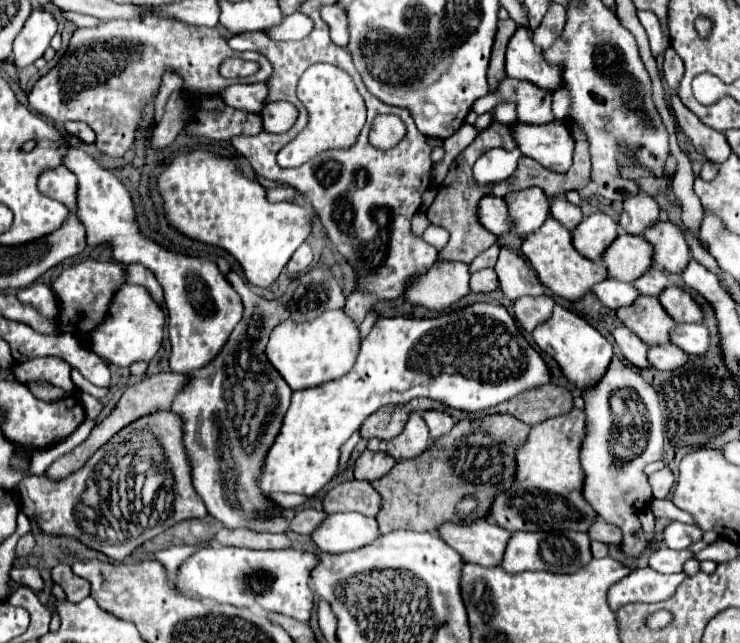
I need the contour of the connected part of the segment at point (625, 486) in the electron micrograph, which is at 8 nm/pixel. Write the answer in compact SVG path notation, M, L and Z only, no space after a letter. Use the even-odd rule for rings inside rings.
M613 355L607 375L583 391L587 413L587 437L581 447L581 467L585 471L585 499L607 523L621 527L621 549L627 557L637 557L647 545L647 537L637 519L637 509L645 507L651 497L651 485L643 473L645 465L659 461L663 451L663 415L657 391L643 381L623 359Z

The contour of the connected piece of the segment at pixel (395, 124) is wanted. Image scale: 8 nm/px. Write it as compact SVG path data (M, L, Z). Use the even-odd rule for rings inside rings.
M381 115L375 119L371 133L369 133L369 141L379 147L379 149L389 149L391 145L395 147L401 139L403 139L403 121L395 115Z

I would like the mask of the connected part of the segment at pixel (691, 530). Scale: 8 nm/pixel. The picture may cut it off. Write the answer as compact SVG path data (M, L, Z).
M671 521L665 527L665 545L669 549L687 549L689 545L701 541L703 531L693 525L685 525L679 521Z

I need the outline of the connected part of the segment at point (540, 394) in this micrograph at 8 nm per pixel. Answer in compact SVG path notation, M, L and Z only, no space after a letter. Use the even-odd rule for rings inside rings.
M545 385L537 391L527 391L497 407L491 407L485 411L485 415L509 413L527 425L535 425L551 417L567 415L567 411L571 409L573 409L573 395L565 387Z

